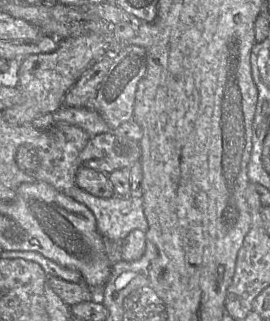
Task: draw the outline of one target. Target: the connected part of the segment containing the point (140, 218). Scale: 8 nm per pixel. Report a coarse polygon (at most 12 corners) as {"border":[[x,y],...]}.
{"border":[[75,185],[106,240],[146,232],[142,197],[96,197]]}

